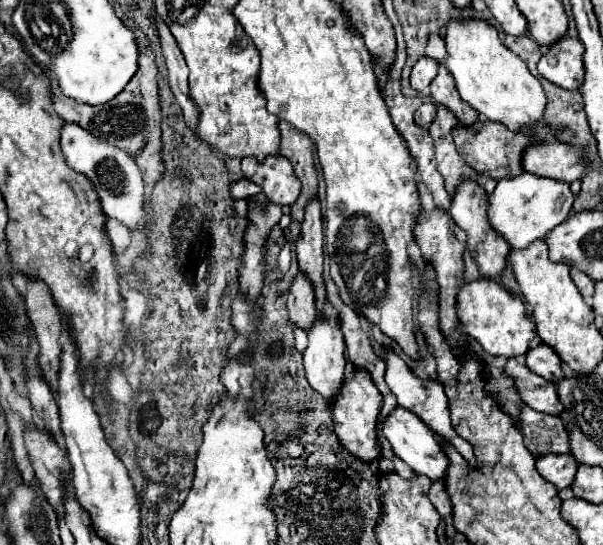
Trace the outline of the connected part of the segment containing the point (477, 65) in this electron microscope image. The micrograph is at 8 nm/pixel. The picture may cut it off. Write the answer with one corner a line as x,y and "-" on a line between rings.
452,19
444,31
446,59
444,67
456,79
460,97
470,103
480,117
504,123
510,129
532,133
534,123
542,121
546,95
540,81
528,71
526,63
502,45
498,31
484,19

